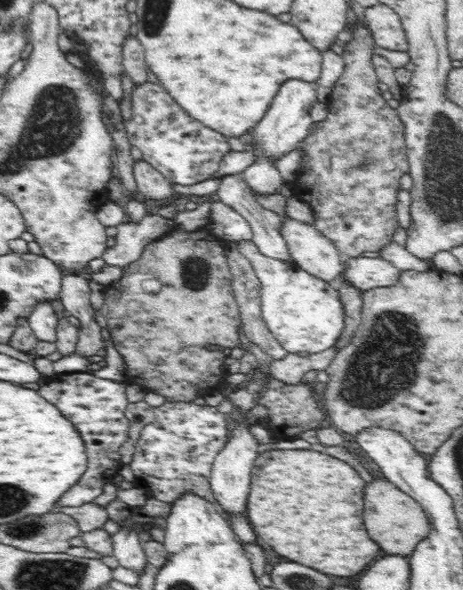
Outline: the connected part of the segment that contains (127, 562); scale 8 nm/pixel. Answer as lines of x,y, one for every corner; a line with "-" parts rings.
120,525
119,531
111,539
113,556
118,560
119,566
142,574
147,566
147,557
137,532

